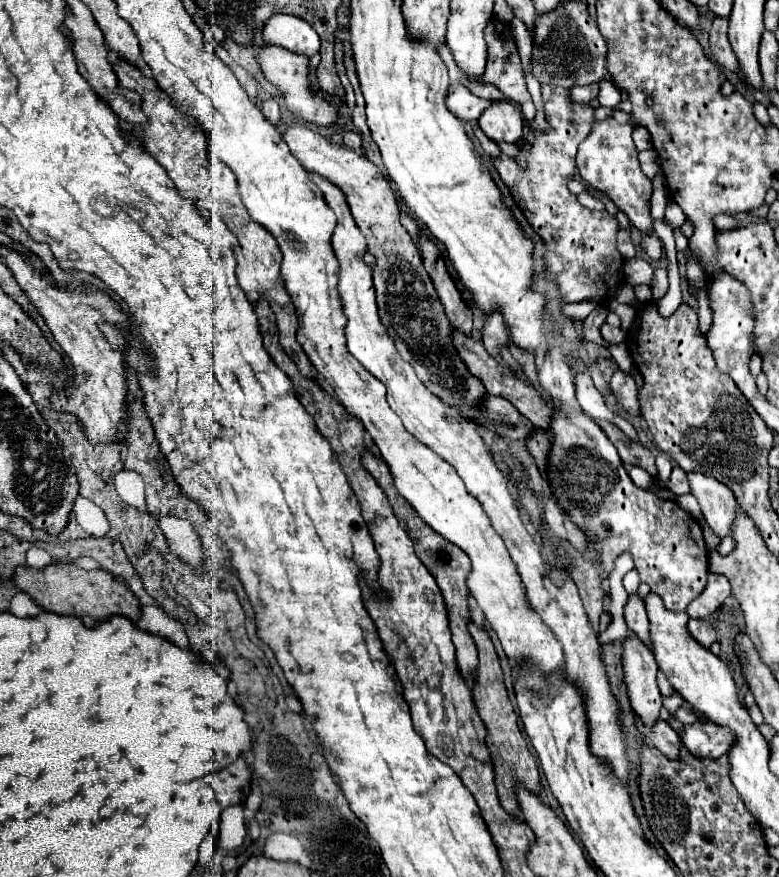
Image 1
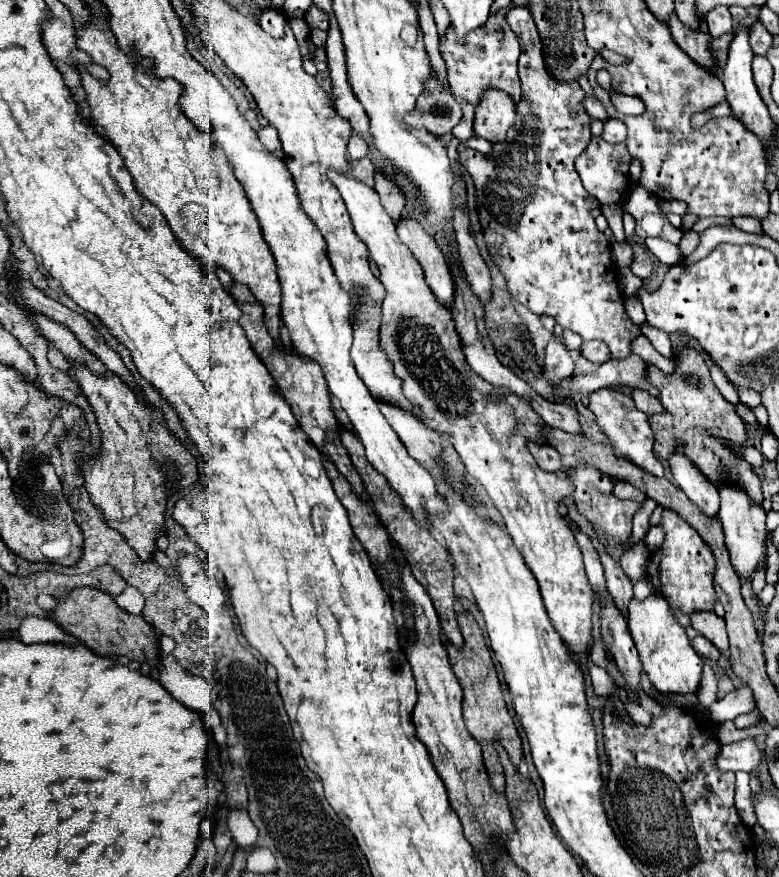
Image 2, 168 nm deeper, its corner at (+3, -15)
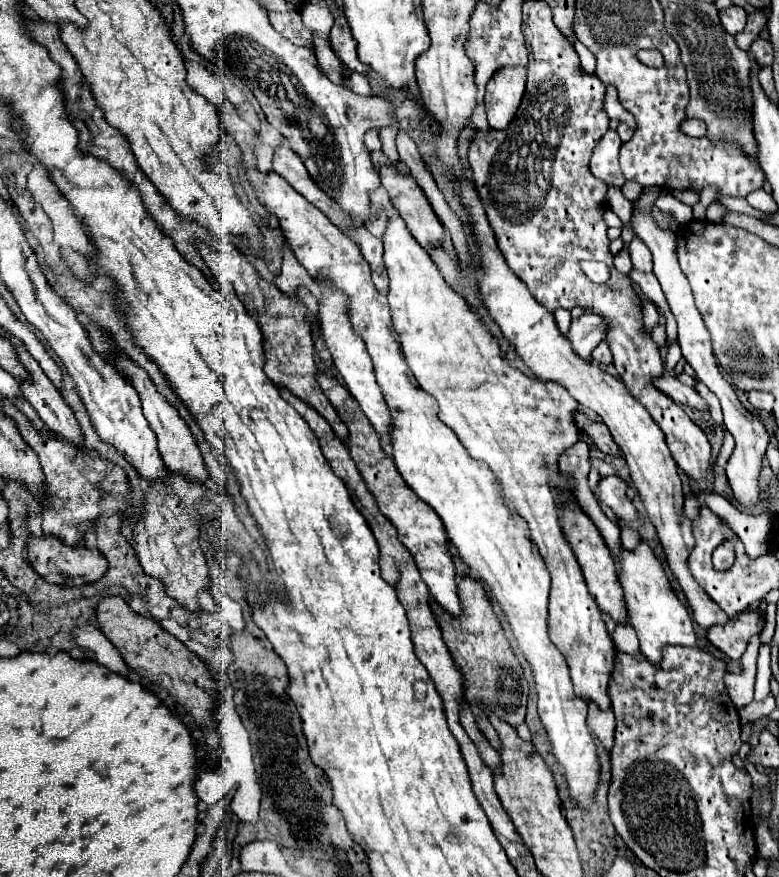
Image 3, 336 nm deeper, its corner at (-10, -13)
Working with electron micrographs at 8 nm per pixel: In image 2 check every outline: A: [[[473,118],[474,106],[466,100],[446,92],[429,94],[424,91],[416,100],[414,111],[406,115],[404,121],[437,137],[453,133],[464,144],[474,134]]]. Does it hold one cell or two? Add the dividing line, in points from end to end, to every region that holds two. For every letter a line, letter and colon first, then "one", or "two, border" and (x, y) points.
A: two, border (456, 97), (455, 99), (461, 110), (461, 118), (452, 128), (452, 132)

